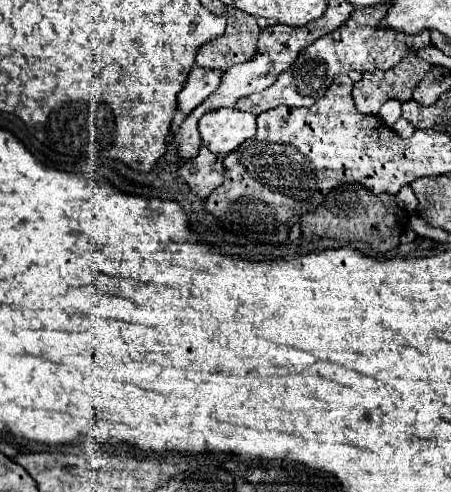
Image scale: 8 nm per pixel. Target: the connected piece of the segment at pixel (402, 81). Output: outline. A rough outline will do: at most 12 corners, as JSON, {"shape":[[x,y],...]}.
{"shape":[[407,54],[389,70],[363,74],[353,100],[377,114],[391,98],[407,102],[433,64]]}

